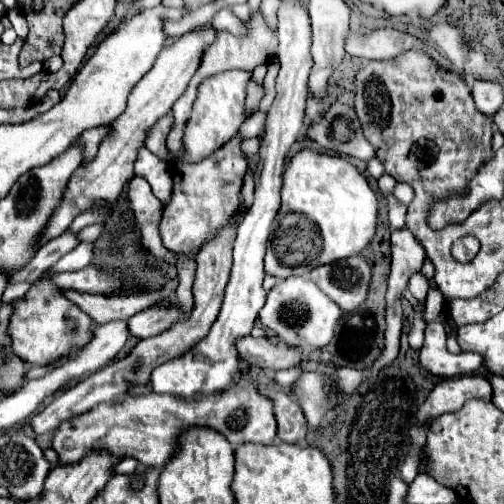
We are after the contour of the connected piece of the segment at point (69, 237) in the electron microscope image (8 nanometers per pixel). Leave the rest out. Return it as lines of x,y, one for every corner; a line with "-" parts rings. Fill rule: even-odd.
68,230
62,236
50,240
36,252
36,256
26,266
22,266
12,276
12,282
16,282
16,284
18,282
34,282
36,278
42,276
44,270
54,266
64,254
74,250
78,244
80,244
78,232
72,232
72,230

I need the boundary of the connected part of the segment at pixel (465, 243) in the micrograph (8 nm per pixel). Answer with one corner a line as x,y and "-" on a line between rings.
466,236
457,240
452,246
452,256
458,262
466,263
478,253
480,243
473,236

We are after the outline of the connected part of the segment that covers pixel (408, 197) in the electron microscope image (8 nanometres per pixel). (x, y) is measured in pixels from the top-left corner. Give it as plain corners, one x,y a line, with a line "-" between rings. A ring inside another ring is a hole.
398,182
394,192
396,192
398,200
404,200
404,204
410,204
414,200
414,188
410,184
406,184
406,182

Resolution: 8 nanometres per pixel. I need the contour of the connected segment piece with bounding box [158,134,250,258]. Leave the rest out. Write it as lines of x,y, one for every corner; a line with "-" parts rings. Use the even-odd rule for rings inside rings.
234,134
228,144
224,144
222,148
218,148
216,152
212,152
210,156
206,156
200,162
184,162
178,160
172,164
172,196
170,200
164,204
164,212
162,212
162,220
160,220
160,236
162,236
162,244
174,252
180,254
184,258
196,258
196,254
200,252
200,248
212,240
220,228
224,228
232,216
236,214
236,206
240,204
240,190
242,190
242,182
246,172
250,170
250,160
242,154
242,138
240,134

